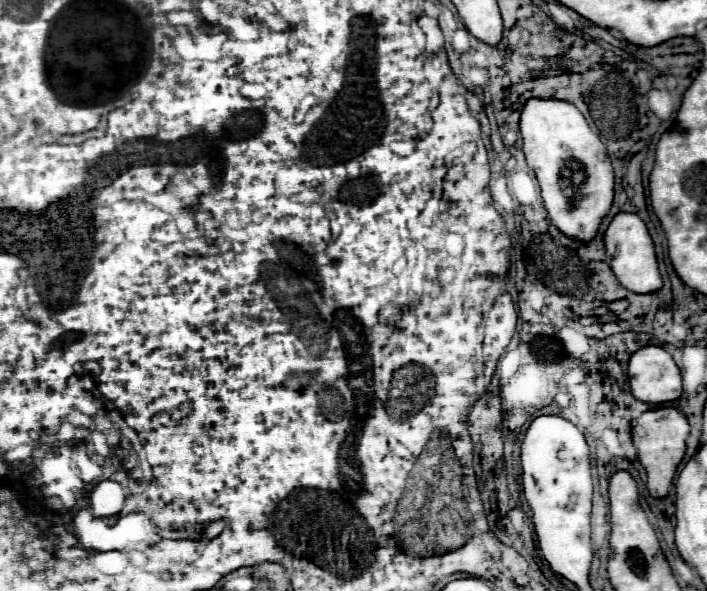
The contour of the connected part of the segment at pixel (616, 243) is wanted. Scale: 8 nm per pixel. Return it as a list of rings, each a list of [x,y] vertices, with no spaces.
[[[618,213],[604,235],[606,253],[610,257],[610,267],[616,275],[616,279],[632,293],[656,293],[662,289],[662,277],[658,271],[656,251],[654,243],[650,239],[650,233],[644,225],[644,221],[634,213]]]

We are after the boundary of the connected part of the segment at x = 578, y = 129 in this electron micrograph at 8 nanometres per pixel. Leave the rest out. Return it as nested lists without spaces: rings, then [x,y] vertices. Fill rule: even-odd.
[[[530,99],[526,101],[520,117],[520,133],[524,139],[524,155],[528,167],[538,177],[542,189],[542,201],[548,211],[552,225],[564,233],[566,237],[582,243],[590,243],[598,235],[598,227],[612,209],[614,199],[614,173],[612,163],[606,151],[606,145],[600,137],[590,129],[584,115],[570,103],[562,103],[556,99]]]

